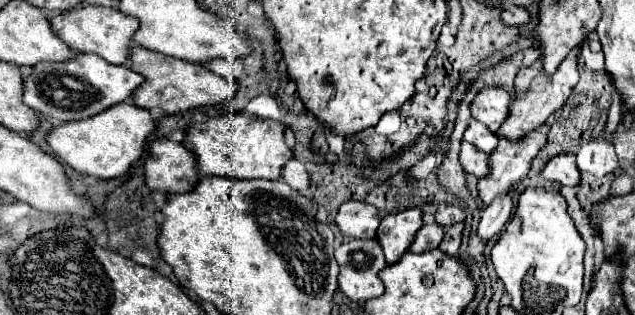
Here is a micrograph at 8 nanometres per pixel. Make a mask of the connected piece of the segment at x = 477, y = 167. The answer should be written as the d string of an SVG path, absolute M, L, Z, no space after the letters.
M461 142L461 150L459 150L459 162L463 166L465 172L475 174L477 178L487 176L487 154L483 154L477 146L471 146L469 142Z

